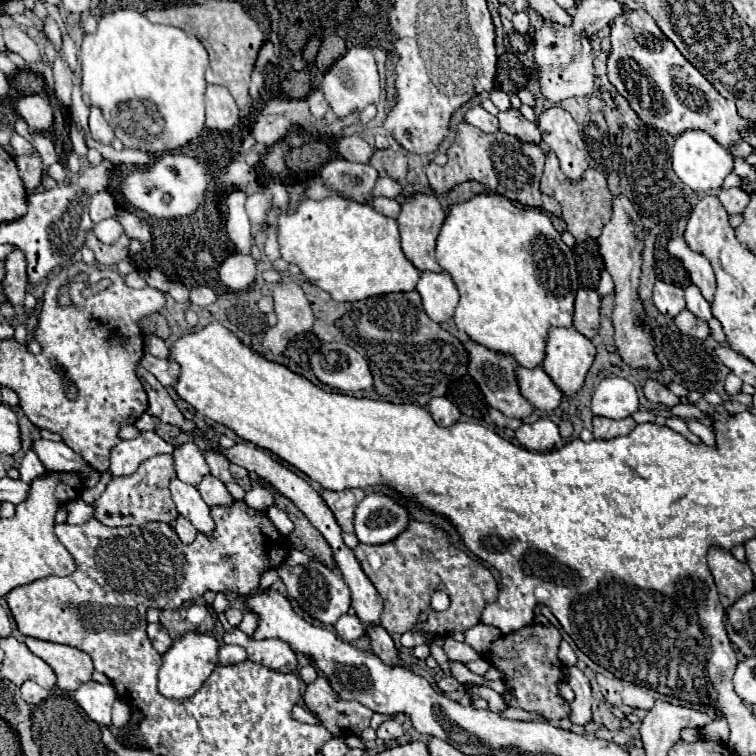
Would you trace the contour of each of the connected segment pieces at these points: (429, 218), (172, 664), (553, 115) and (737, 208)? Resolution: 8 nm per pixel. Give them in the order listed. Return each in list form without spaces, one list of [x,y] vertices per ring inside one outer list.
[[[412,194],[400,210],[398,216],[398,226],[400,226],[400,236],[402,236],[402,250],[406,254],[406,258],[420,270],[430,270],[430,272],[440,272],[442,268],[436,264],[434,258],[434,240],[440,232],[440,226],[446,218],[444,208],[440,206],[440,202],[434,196],[426,196],[426,194]]]
[[[186,632],[180,638],[176,638],[170,646],[170,650],[162,656],[164,664],[160,668],[160,676],[158,676],[158,690],[166,696],[166,698],[190,698],[202,684],[204,680],[212,674],[212,670],[218,664],[218,640],[214,636],[208,634],[200,634],[200,632]]]
[[[552,106],[540,114],[538,128],[542,132],[542,140],[558,156],[562,172],[570,180],[578,182],[582,172],[588,168],[588,160],[586,144],[574,118],[564,108]]]
[[[728,188],[728,190],[720,190],[720,202],[726,208],[728,214],[740,214],[744,212],[744,208],[748,206],[748,198],[750,194],[744,192],[742,188]]]

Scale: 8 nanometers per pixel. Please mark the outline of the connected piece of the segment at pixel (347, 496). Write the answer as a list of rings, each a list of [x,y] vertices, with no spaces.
[[[354,488],[354,490],[344,490],[344,492],[322,490],[320,496],[326,502],[326,506],[332,510],[338,526],[344,532],[354,532],[354,508],[358,506],[358,502],[366,494],[362,490],[358,490],[358,488]]]

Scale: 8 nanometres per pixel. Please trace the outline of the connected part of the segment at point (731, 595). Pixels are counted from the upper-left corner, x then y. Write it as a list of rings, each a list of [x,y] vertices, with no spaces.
[[[712,546],[708,550],[708,566],[716,580],[724,608],[730,608],[740,596],[754,590],[752,570],[748,568],[748,564],[736,560],[728,550]]]

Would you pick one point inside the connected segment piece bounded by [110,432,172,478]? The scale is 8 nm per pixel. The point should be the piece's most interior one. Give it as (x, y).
(125, 457)

